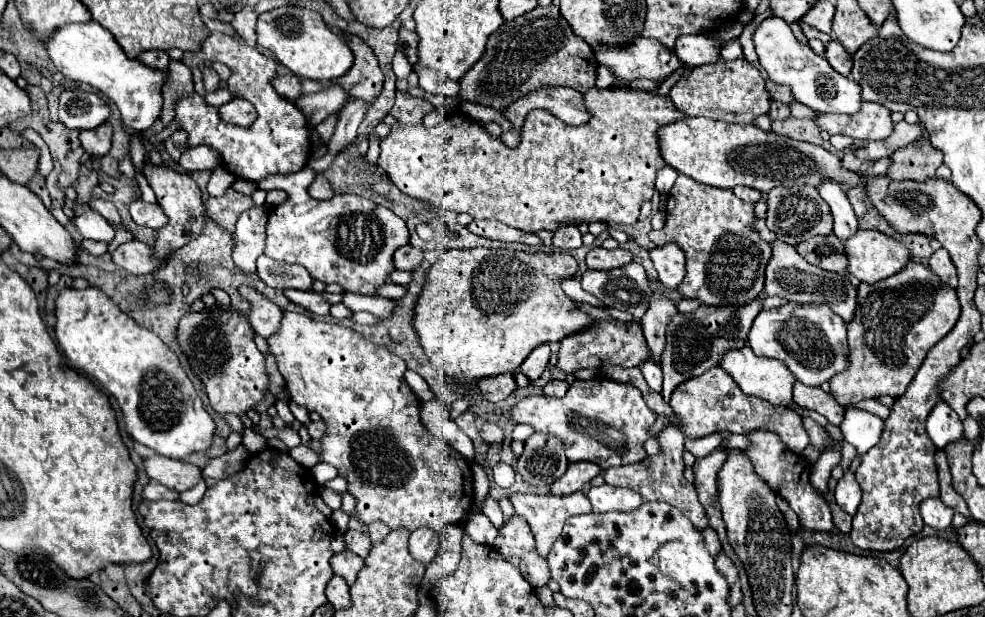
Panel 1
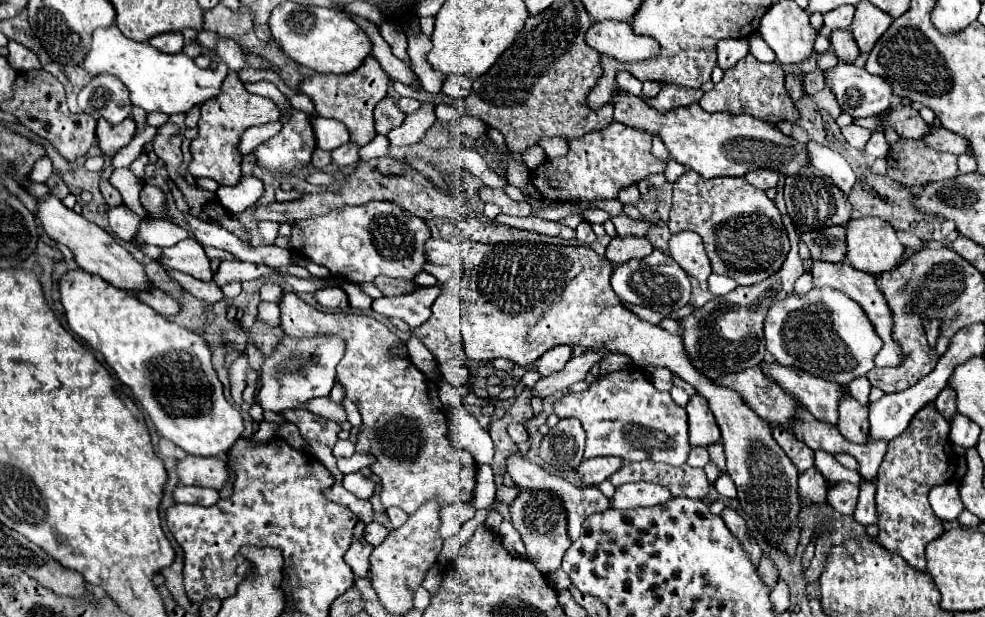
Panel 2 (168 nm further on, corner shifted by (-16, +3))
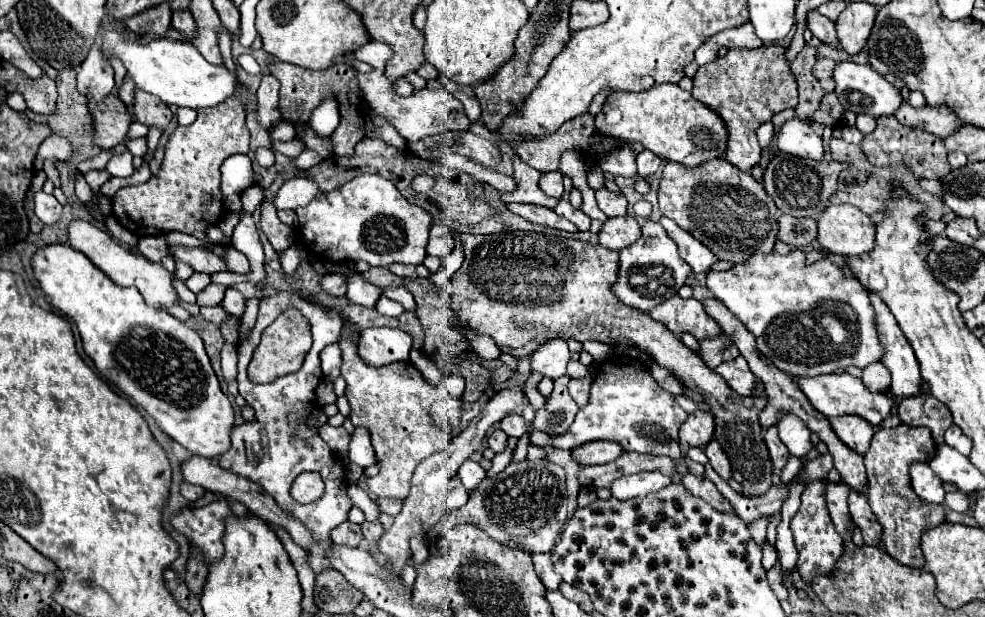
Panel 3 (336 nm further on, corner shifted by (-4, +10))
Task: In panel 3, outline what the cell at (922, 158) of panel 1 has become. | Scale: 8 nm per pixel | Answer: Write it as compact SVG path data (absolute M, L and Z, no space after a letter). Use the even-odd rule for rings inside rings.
M878 118L878 126L874 132L866 134L862 140L862 152L870 160L870 164L886 166L886 164L908 164L916 176L920 178L940 178L952 172L948 164L948 150L944 148L944 140L912 126L902 126L896 118Z

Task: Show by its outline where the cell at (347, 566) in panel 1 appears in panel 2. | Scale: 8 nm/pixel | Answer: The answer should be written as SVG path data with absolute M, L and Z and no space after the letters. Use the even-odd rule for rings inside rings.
M354 539L350 549L344 555L344 561L350 565L356 577L368 577L368 557L372 553L372 545L364 539Z

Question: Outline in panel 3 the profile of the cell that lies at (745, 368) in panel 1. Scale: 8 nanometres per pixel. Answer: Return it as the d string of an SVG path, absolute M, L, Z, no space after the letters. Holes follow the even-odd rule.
M824 374L824 376L814 376L814 378L798 378L798 386L808 396L810 404L816 410L820 410L826 418L854 414L854 416L864 418L868 424L876 428L896 412L896 402L892 396L882 394L882 392L870 392L862 384L860 378L854 378L850 374Z

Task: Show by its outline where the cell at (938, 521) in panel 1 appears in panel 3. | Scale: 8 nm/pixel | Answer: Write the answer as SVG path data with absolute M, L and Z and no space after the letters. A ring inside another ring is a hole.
M914 462L910 466L910 480L912 480L912 488L924 502L930 504L944 502L942 480L932 472L932 468L926 462Z

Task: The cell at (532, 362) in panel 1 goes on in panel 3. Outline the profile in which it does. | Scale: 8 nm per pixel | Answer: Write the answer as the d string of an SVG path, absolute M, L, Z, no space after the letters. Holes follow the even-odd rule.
M548 340L532 356L532 370L556 380L566 374L566 364L570 360L570 350L566 340Z

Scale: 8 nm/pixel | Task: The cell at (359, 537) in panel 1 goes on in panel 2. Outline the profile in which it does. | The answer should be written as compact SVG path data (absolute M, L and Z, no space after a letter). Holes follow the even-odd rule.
M368 523L366 529L364 529L364 539L376 547L376 545L380 545L380 543L386 539L388 533L390 533L390 531L388 531L386 527L382 527L382 525L378 525L378 523Z

